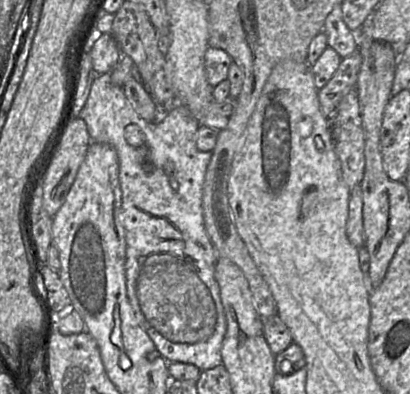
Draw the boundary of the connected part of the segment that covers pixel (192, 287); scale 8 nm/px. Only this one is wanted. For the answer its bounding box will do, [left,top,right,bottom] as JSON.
[78,73,226,371]

